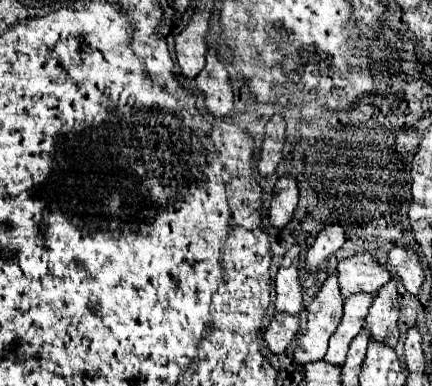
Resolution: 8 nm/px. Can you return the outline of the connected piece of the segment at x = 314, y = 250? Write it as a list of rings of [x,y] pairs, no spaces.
[[[326,225],[324,231],[316,237],[314,245],[306,253],[306,271],[312,275],[320,271],[320,265],[338,251],[346,241],[346,233],[340,225]]]

